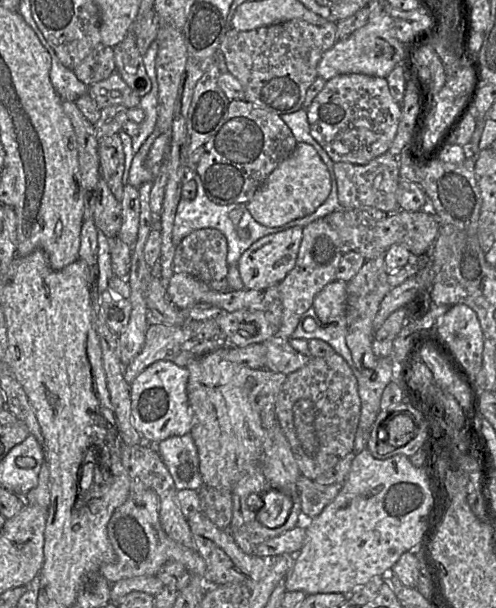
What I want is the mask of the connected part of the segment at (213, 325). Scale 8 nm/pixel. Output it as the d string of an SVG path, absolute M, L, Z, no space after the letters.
M215 318L188 320L182 326L151 324L147 329L142 350L125 370L125 379L130 385L140 373L156 361L169 361L186 367L195 359L231 346L233 345L230 344L227 336L222 332Z

